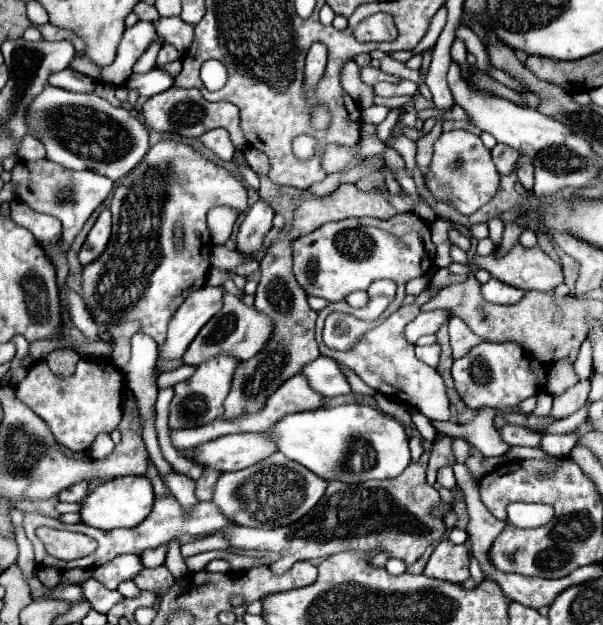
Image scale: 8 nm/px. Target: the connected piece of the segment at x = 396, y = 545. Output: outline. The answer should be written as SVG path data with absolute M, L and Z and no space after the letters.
M426 451L418 463L410 463L404 473L394 479L366 481L358 485L330 481L326 495L318 501L318 505L310 509L302 519L286 527L252 529L234 525L222 529L222 533L230 541L230 547L280 553L284 557L284 568L272 568L276 575L286 572L296 561L330 557L348 549L370 551L374 547L382 547L392 557L398 557L412 565L428 545L442 539L442 535L446 533L444 519L432 515L432 509L440 505L440 495L426 483L428 457L430 451Z

